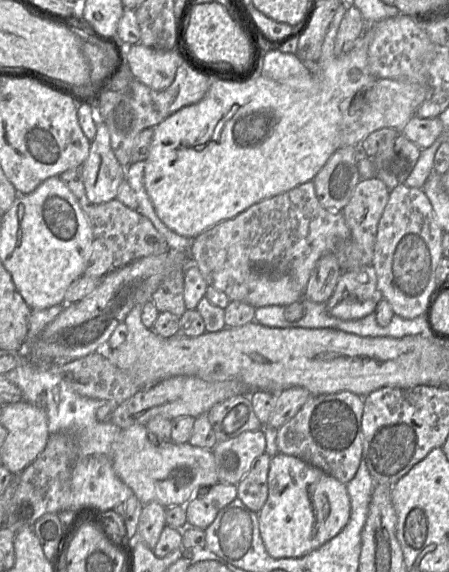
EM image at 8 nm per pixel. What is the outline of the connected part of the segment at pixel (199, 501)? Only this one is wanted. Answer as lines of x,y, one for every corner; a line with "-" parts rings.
217,483
202,490
185,505
187,527
205,530
218,512
237,498
237,485

